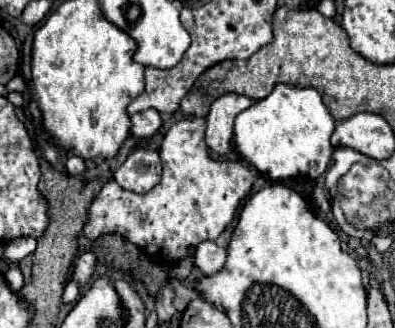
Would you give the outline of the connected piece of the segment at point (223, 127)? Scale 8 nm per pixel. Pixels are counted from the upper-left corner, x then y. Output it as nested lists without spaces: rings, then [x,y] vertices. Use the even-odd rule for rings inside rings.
[[[228,93],[212,103],[210,113],[206,117],[206,145],[214,153],[218,155],[230,153],[232,125],[234,125],[236,113],[248,109],[248,105],[252,105],[252,99],[236,93]]]

